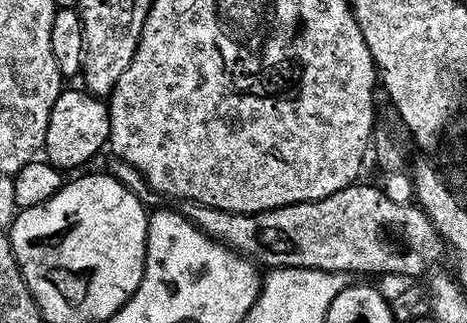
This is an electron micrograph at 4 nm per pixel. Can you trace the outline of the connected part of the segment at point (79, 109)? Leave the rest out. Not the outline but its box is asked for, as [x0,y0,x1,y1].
[43,91,110,170]

